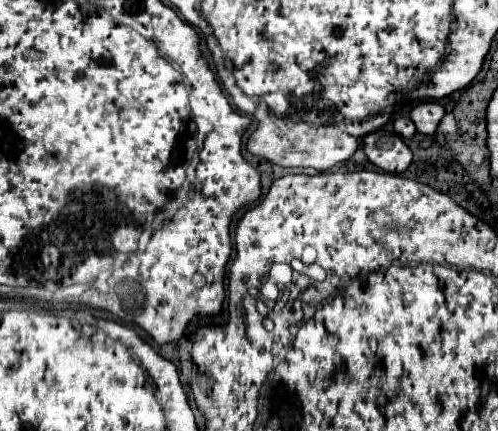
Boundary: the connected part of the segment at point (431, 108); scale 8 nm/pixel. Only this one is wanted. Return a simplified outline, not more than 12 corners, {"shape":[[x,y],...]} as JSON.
{"shape":[[434,101],[412,107],[410,119],[424,135],[432,135],[444,107]]}

